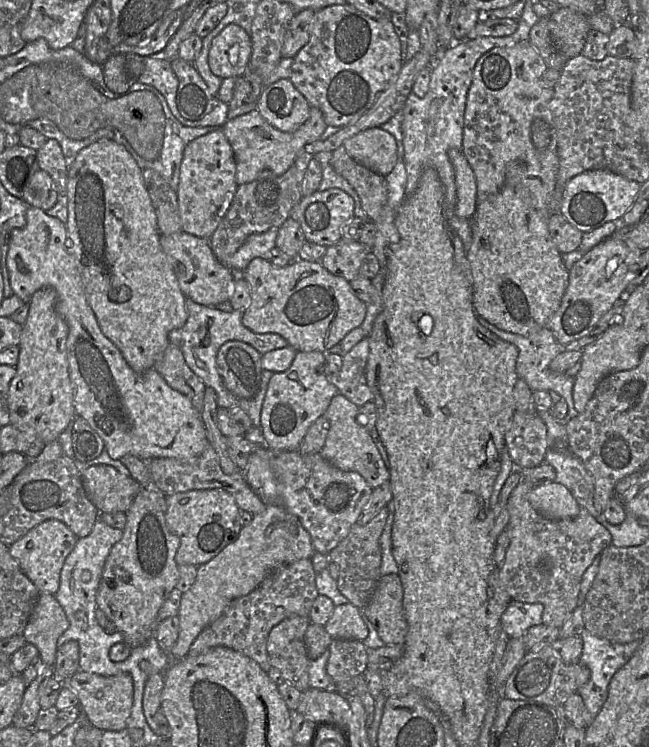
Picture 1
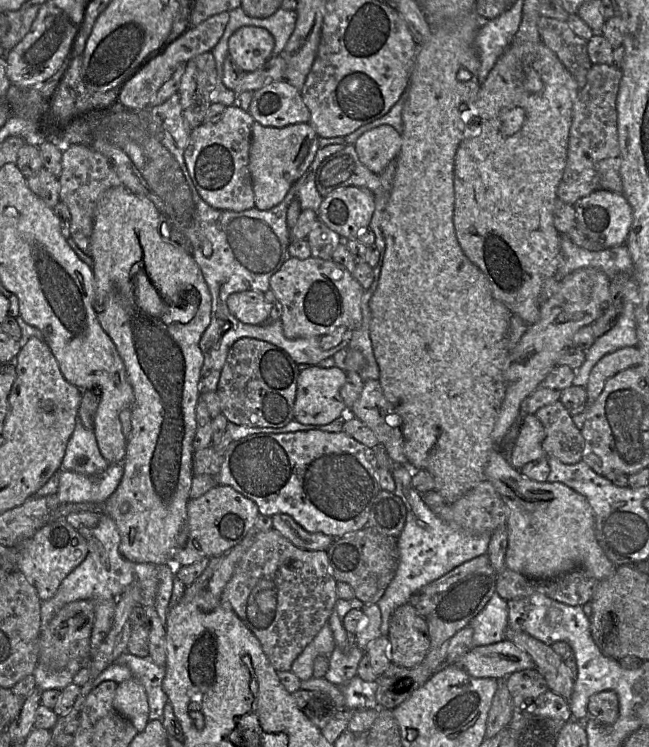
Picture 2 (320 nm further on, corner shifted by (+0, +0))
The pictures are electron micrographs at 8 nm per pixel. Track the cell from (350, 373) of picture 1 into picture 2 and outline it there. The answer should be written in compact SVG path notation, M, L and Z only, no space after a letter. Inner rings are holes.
M378 380L364 382L358 400L348 413L372 430L379 446L394 465L408 465L403 450L401 419L384 397Z

